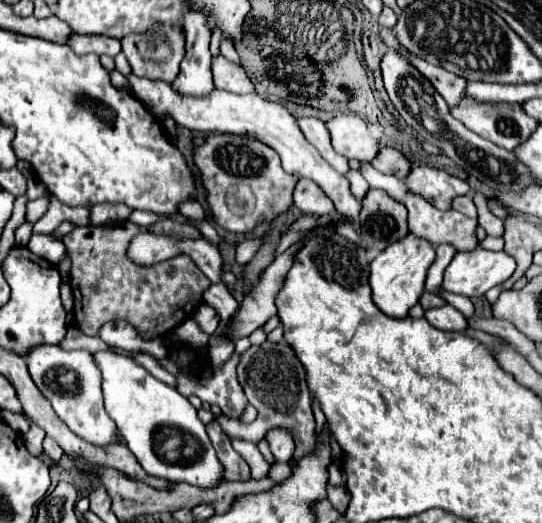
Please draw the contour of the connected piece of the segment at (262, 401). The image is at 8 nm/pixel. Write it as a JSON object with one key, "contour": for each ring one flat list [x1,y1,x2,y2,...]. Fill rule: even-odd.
{"contour":[[266,341,262,347,252,345,246,353,242,353,240,365,238,365,238,377,246,391,248,401,258,409,258,417,252,423,240,423,240,421,218,421,222,429,236,439,258,443,268,429,272,427,284,427,294,435,296,441,296,453,290,459,292,465,296,465,302,457,314,453,316,439,314,439,314,415,312,415,312,397,306,387,306,371,302,363,296,359,294,351,282,343,274,345]]}

